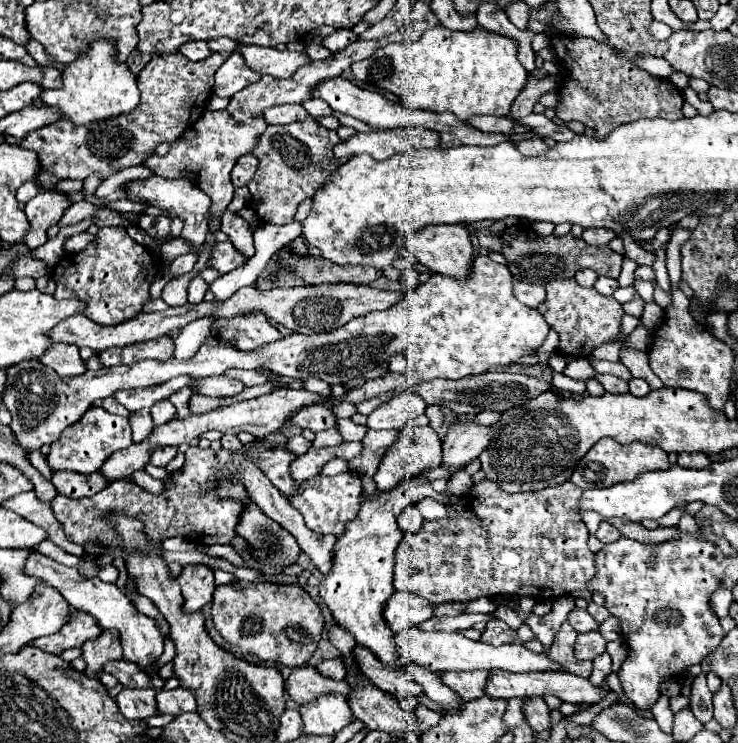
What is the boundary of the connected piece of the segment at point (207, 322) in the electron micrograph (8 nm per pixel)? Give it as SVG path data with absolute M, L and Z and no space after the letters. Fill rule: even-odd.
M204 316L196 322L190 322L188 326L182 328L182 336L178 336L176 342L176 354L174 358L190 358L198 352L198 348L206 342L210 336L210 326L214 322L214 316Z

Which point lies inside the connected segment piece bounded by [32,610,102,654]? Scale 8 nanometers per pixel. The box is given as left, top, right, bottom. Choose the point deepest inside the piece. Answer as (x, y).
(81, 627)

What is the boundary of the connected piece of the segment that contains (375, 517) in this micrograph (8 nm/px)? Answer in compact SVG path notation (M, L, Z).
M418 476L418 480L404 480L404 484L398 484L398 488L390 488L390 492L376 492L372 496L366 496L362 500L360 510L354 520L346 524L346 532L336 538L334 544L334 564L330 572L320 582L320 598L330 608L334 620L344 626L360 646L366 646L372 654L376 654L386 666L392 666L396 670L408 670L410 676L422 684L426 696L432 702L438 702L442 706L450 706L450 712L456 712L462 702L460 698L442 684L438 674L434 674L430 668L422 666L402 666L398 660L396 644L394 644L394 632L386 626L382 618L382 608L386 600L394 594L392 578L394 578L394 552L402 540L402 530L398 528L398 516L400 512L420 502L422 498L438 498L440 502L448 504L452 502L446 496L436 494L432 488L428 488L426 476Z

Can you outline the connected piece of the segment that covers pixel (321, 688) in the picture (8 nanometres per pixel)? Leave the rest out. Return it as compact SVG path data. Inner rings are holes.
M298 666L286 680L286 690L296 704L306 704L322 694L340 692L350 696L350 688L346 680L330 680L316 672L312 666Z

